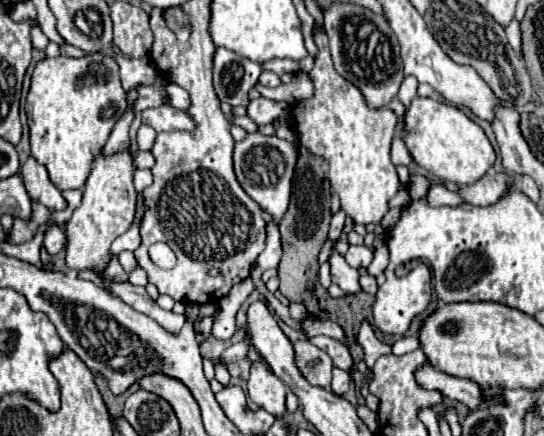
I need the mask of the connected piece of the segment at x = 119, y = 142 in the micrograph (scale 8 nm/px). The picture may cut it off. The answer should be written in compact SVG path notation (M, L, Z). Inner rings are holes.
M135 89L133 91L129 91L129 109L125 111L125 115L117 121L117 125L113 127L113 131L111 131L111 135L109 135L109 141L107 141L107 145L103 147L103 151L101 151L101 155L113 155L113 153L119 153L119 151L125 151L125 149L129 149L129 125L131 125L131 121L133 121L133 109L131 109L131 103L133 103L133 99L135 99Z

